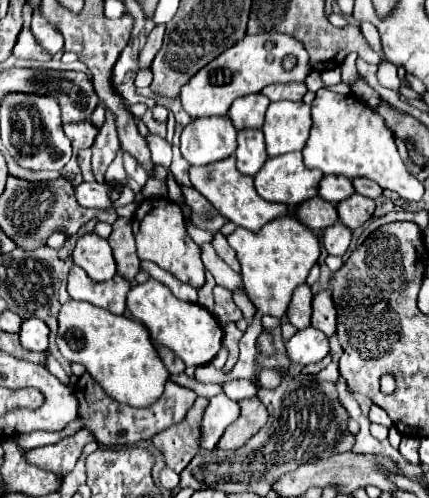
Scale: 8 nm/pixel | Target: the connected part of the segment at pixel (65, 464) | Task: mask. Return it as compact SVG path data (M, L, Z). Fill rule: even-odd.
M82 429L74 437L66 437L56 445L44 445L44 447L30 449L26 453L26 459L42 469L48 469L64 477L74 469L76 461L82 455L84 445L90 441L96 441L94 433L90 433L90 429Z

